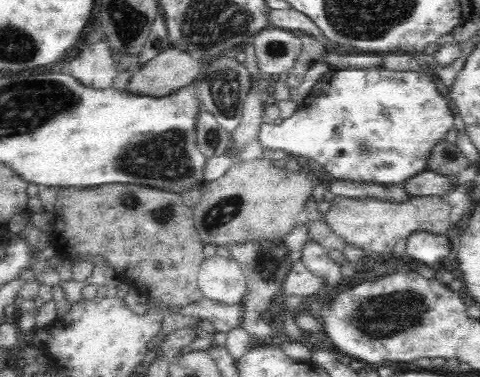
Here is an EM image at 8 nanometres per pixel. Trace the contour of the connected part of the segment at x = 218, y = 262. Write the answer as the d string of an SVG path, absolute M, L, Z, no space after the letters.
M227 253L204 259L197 284L201 297L216 304L239 305L247 295L246 278L239 264Z

